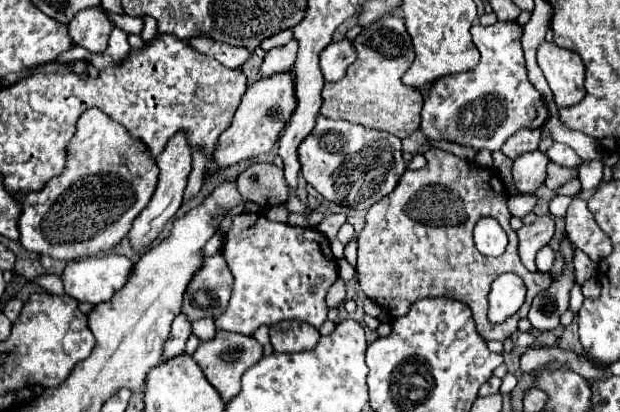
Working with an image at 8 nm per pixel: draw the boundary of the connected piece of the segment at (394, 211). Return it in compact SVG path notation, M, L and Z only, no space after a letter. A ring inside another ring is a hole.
M438 148L424 152L428 164L422 170L406 170L392 196L376 202L366 216L366 228L358 236L358 280L362 292L376 300L392 318L408 314L410 306L420 298L456 298L470 306L478 334L490 342L504 342L518 332L518 322L528 316L532 300L552 286L552 276L544 272L528 272L518 258L516 232L510 228L510 212L506 208L506 190L496 170L480 168ZM492 216L504 222L508 248L498 258L480 254L474 246L474 226L480 218ZM514 272L522 276L528 288L528 302L504 324L492 326L486 320L490 284L502 274Z

